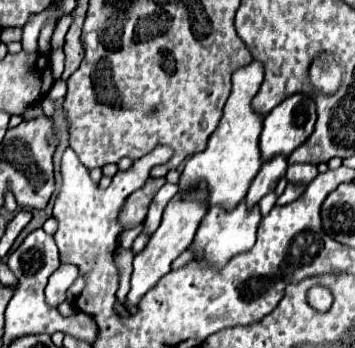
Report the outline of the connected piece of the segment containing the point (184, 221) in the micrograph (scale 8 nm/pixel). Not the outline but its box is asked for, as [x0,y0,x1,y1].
[125,196,207,306]

